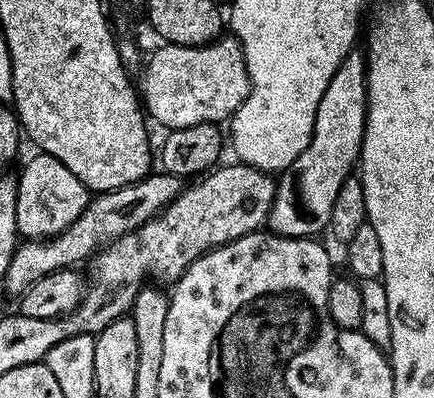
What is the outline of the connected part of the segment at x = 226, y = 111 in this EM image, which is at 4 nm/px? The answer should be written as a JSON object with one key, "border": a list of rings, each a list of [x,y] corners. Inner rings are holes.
{"border":[[[220,36],[209,45],[163,43],[160,46],[148,61],[146,58],[145,68],[142,70],[143,85],[141,81],[141,101],[154,124],[156,121],[157,124],[164,125],[164,130],[170,131],[181,127],[193,127],[197,123],[223,123],[235,116],[235,112],[241,107],[241,103],[245,103],[249,95],[251,80],[247,74],[243,49],[234,36]]]}

